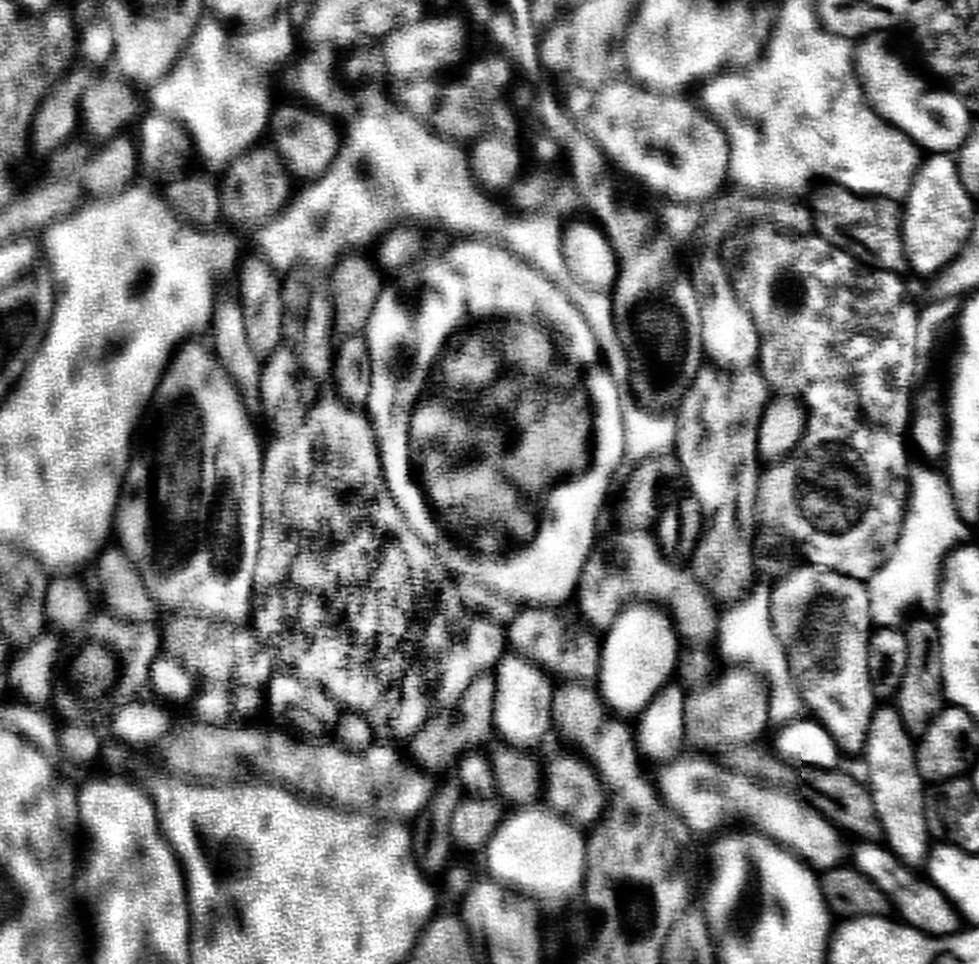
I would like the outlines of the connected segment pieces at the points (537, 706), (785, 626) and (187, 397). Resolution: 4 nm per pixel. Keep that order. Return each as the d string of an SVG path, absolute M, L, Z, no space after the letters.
M515 654L505 655L504 659L496 665L494 669L496 677L496 696L492 708L492 722L495 731L500 732L500 736L504 739L505 745L511 746L516 750L532 750L535 744L540 744L547 734L548 728L553 727L552 723L552 693L554 684L546 675L543 668L531 664L529 660L525 660L523 656Z
M800 566L789 571L788 575L772 588L772 610L776 634L786 649L790 668L800 675L799 691L807 711L809 708L813 712L811 715L832 735L839 751L841 748L844 752L859 753L868 739L872 714L878 707L878 698L872 690L868 666L868 637L874 631L874 621L867 583L837 572L828 572L824 568Z
M188 344L184 349L177 351L171 357L170 363L164 369L164 375L160 377L160 383L154 393L155 403L160 404L188 404L188 409L177 418L176 424L181 432L172 433L172 428L164 424L160 416L152 416L144 429L138 432L138 439L130 452L128 467L124 473L123 487L126 495L121 499L116 509L114 521L115 535L120 535L120 544L124 547L123 555L136 563L136 569L142 574L146 586L150 590L152 599L161 609L173 608L173 613L188 613L205 617L209 620L223 622L225 624L243 625L244 619L251 617L254 612L254 589L256 588L256 563L258 562L258 550L260 549L260 533L257 521L252 521L248 513L248 480L244 477L244 439L248 436L248 424L244 421L244 408L240 405L241 393L230 383L228 377L222 371L219 363L214 359L213 353L208 352L200 344Z

